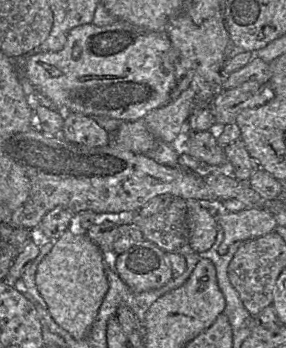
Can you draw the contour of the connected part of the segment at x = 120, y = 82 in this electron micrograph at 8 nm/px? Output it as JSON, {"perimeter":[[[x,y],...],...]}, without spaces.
{"perimeter":[[[123,20],[108,26],[93,23],[73,28],[63,49],[35,53],[25,61],[23,74],[36,93],[48,98],[52,108],[62,113],[78,113],[94,119],[107,117],[122,121],[143,120],[152,110],[170,102],[175,86],[175,68],[179,52],[173,47],[168,31],[153,32]]]}

